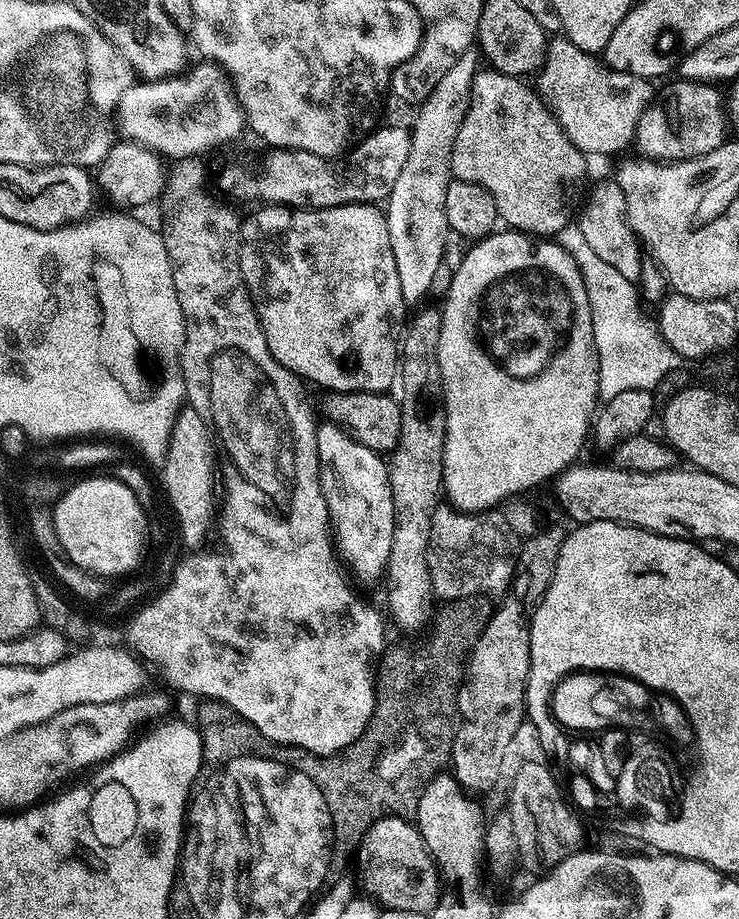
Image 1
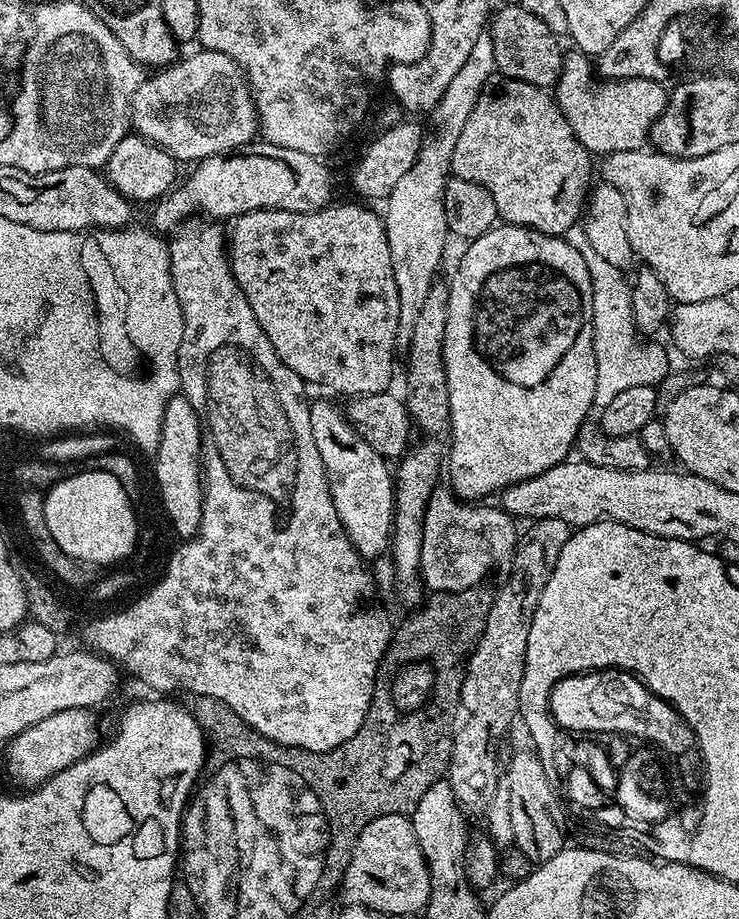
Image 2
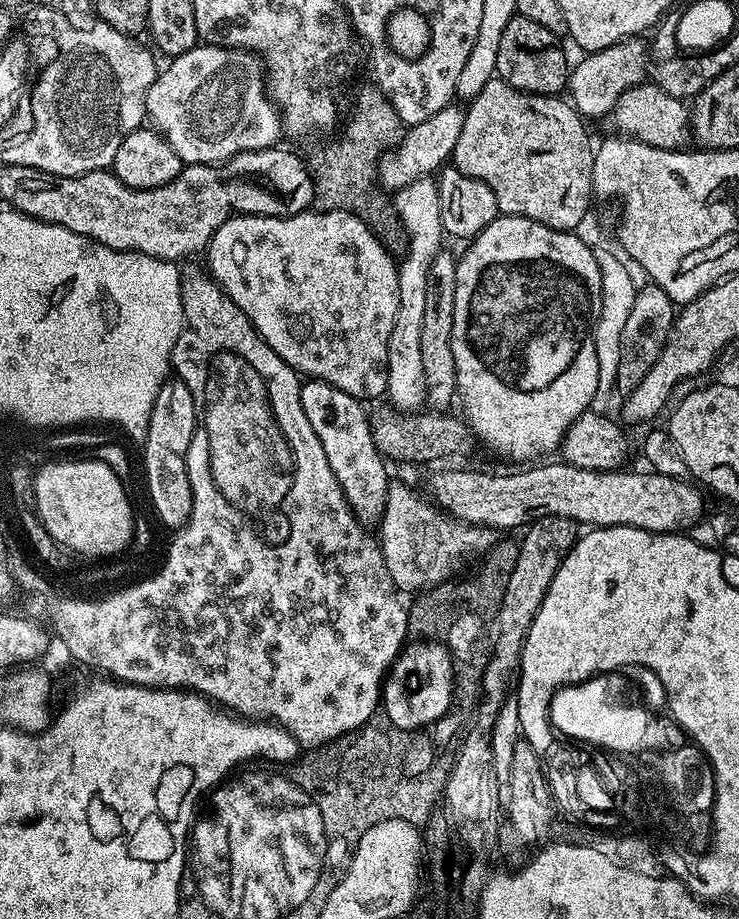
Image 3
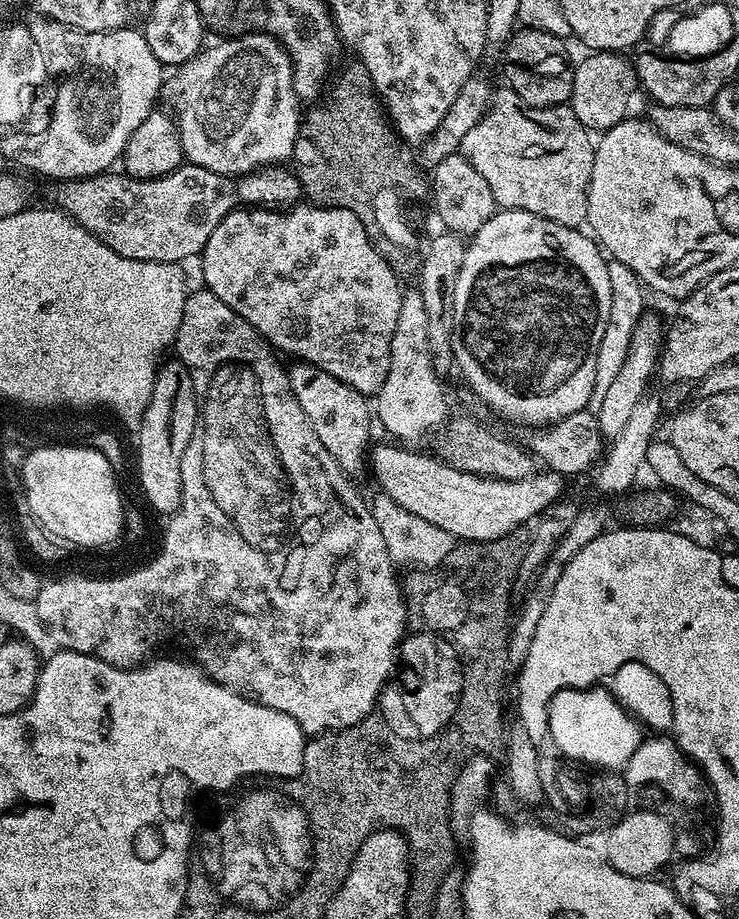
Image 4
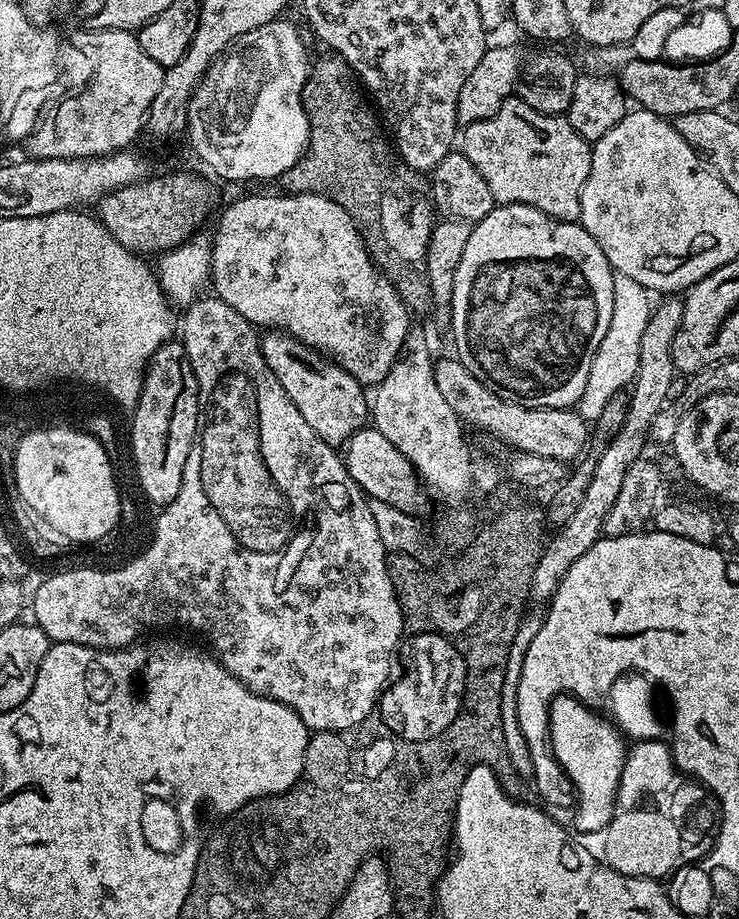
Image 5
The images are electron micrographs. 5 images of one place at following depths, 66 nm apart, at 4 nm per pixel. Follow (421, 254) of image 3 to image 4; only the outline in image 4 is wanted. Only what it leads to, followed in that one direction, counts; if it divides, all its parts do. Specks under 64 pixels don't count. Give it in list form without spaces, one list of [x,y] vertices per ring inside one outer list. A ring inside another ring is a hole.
[[[418,290],[405,291],[400,297],[398,323],[394,326],[394,338],[390,338],[390,370],[386,382],[374,397],[374,416],[389,432],[393,441],[404,446],[416,446],[436,427],[449,419],[448,404],[444,401],[441,377],[436,375],[430,354],[430,329],[426,306]]]

